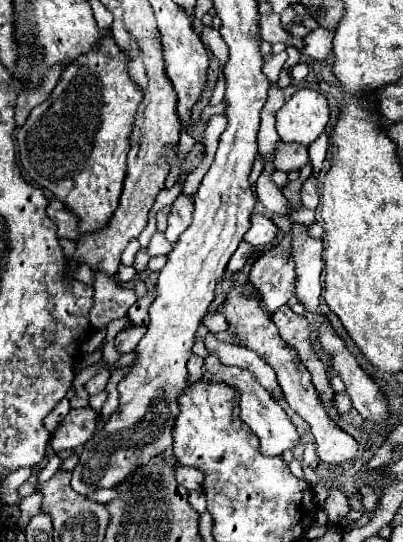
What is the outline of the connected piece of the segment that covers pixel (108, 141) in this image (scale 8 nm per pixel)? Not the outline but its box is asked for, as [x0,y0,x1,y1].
[17,35,141,235]

